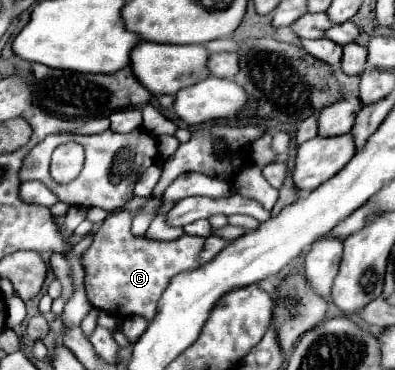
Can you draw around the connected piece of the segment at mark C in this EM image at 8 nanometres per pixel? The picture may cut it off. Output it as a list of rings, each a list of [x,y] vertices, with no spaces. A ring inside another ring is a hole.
[[[113,211],[95,233],[93,245],[83,253],[85,261],[85,291],[93,307],[105,313],[141,315],[147,321],[155,317],[155,307],[169,281],[183,271],[193,271],[199,265],[199,253],[205,245],[203,237],[181,235],[173,241],[157,241],[149,237],[135,237],[131,233],[131,213]]]

